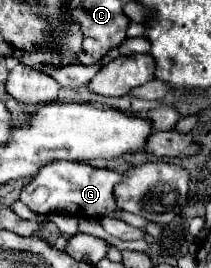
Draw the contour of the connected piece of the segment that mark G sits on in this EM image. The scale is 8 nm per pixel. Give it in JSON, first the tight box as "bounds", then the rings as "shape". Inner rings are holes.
{"bounds":[21,161,121,219],"shape":[[[55,161],[47,167],[41,167],[39,173],[21,189],[21,201],[39,215],[49,215],[55,211],[93,217],[99,219],[103,215],[115,217],[115,197],[113,185],[121,181],[121,175],[109,169],[95,169],[87,163],[73,163],[73,161]]]}

